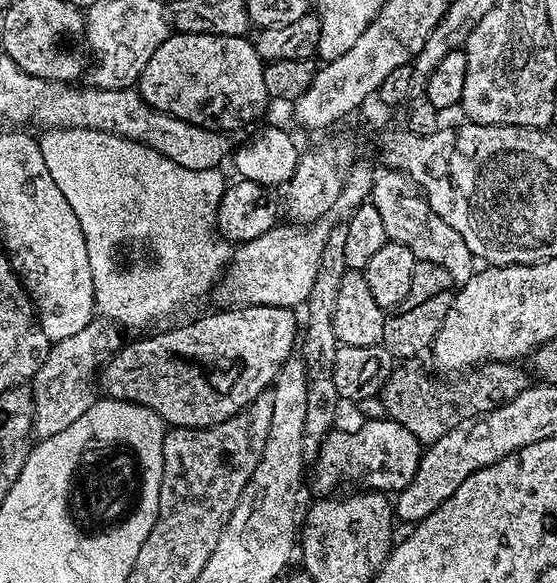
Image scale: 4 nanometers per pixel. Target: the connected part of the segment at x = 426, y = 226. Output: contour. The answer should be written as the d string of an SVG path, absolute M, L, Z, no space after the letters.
M387 167L382 173L379 171L374 177L368 200L376 206L384 222L387 240L408 246L417 260L436 262L436 266L442 266L448 270L448 274L452 274L455 285L461 286L474 276L476 257L468 250L468 246L464 246L464 238L460 238L460 234L456 234L456 230L452 230L452 226L448 226L448 222L444 222L444 218L440 218L432 206L428 206L426 197L403 172Z

